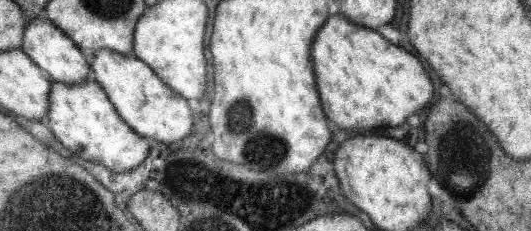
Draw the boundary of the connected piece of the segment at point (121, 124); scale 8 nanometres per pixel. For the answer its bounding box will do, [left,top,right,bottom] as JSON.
[44,80,149,173]

